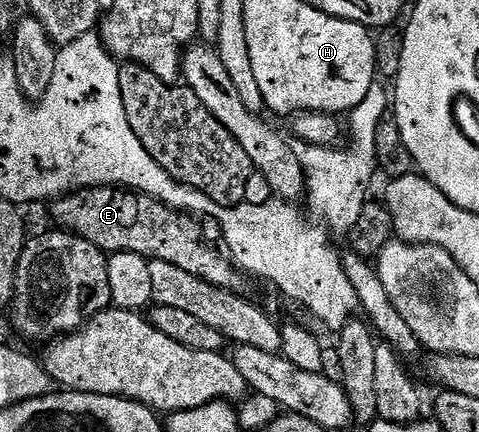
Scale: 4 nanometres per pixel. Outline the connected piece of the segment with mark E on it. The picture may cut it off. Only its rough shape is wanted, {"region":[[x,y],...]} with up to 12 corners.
{"region":[[123,187],[52,200],[58,228],[248,296],[196,218]]}

